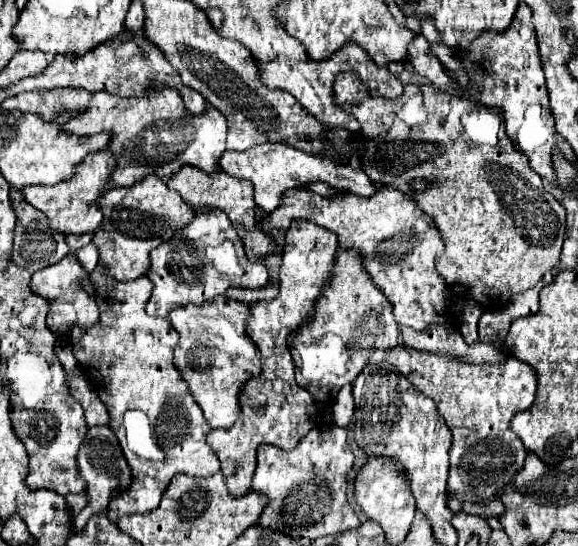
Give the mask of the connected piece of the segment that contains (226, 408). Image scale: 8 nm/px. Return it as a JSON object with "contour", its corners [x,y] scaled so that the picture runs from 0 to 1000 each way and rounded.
{"contour":[[[389,540],[372,544],[369,551],[358,551],[348,562],[334,562],[334,559],[320,559],[313,566],[296,570],[292,584],[296,595],[313,610],[310,632],[306,632],[306,647],[317,647],[317,676],[313,676],[313,690],[327,701],[330,723],[337,727],[337,734],[344,738],[344,745],[355,756],[355,767],[362,775],[362,782],[400,782],[407,775],[407,767],[413,764],[413,716],[417,705],[427,701],[427,694],[445,690],[448,687],[448,643],[441,639],[441,628],[434,628],[424,599],[427,599],[427,584],[431,584],[434,570],[424,555],[393,548]]]}

